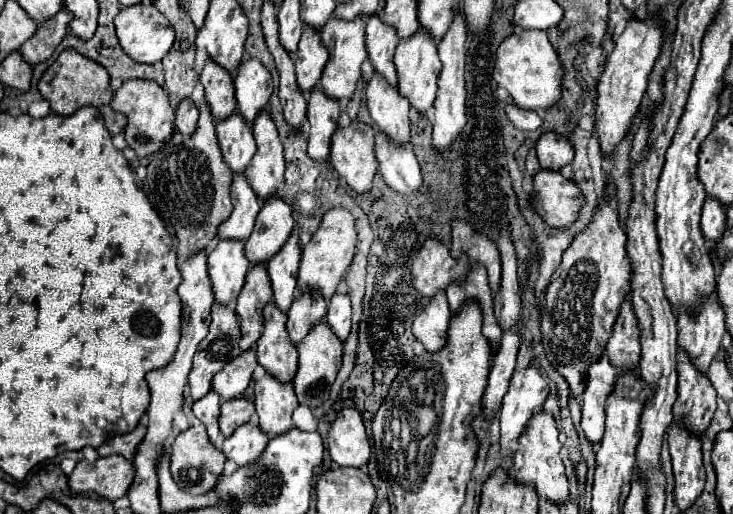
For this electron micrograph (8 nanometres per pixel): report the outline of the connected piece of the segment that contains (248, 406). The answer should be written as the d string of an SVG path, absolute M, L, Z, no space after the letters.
M236 397L236 399L224 401L220 411L222 411L220 413L220 431L224 433L224 437L230 437L238 425L248 423L254 417L254 403L244 397Z

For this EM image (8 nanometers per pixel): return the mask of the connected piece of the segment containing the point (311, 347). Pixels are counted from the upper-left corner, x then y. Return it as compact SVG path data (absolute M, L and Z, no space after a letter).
M316 323L310 327L308 335L302 339L302 343L296 345L300 353L298 361L298 371L294 377L294 389L298 395L298 401L302 405L308 405L310 409L320 407L328 401L330 395L330 385L336 379L336 373L342 363L342 341L334 335L334 331L328 327L328 323Z

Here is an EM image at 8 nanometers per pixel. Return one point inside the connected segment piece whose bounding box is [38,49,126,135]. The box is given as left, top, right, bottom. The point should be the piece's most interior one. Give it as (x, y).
(72, 81)

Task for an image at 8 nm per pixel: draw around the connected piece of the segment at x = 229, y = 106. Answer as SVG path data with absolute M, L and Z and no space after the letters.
M206 59L204 71L200 73L200 83L204 85L206 101L212 107L214 119L228 117L230 113L236 111L232 75L224 67L214 63L212 59Z

